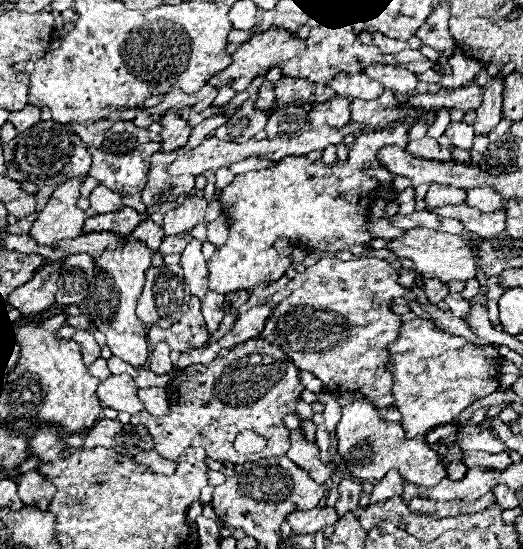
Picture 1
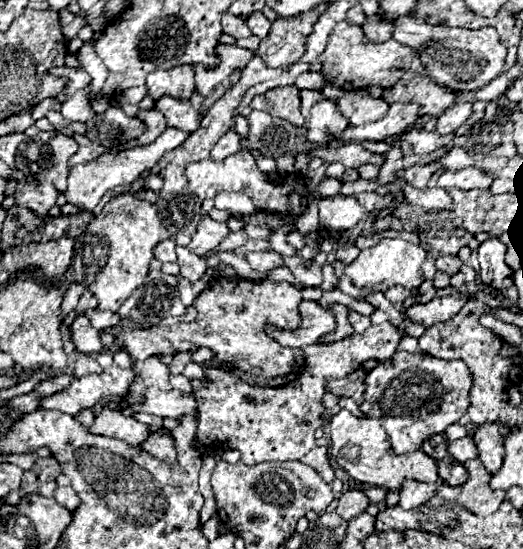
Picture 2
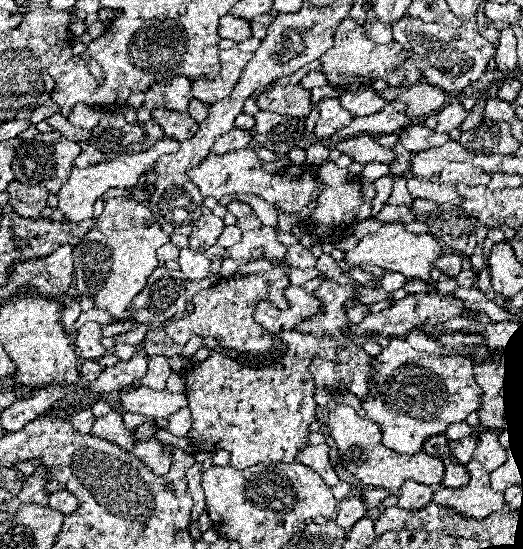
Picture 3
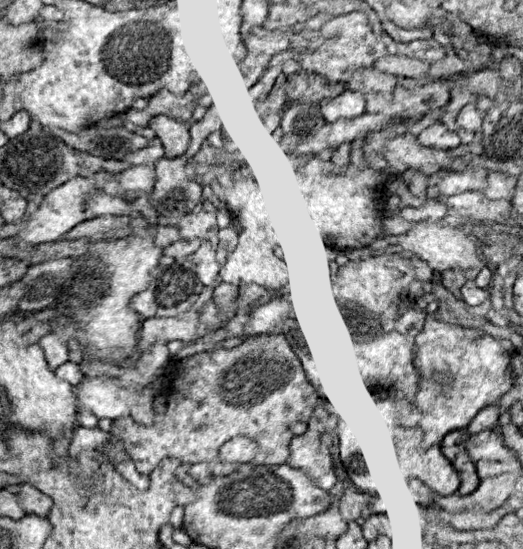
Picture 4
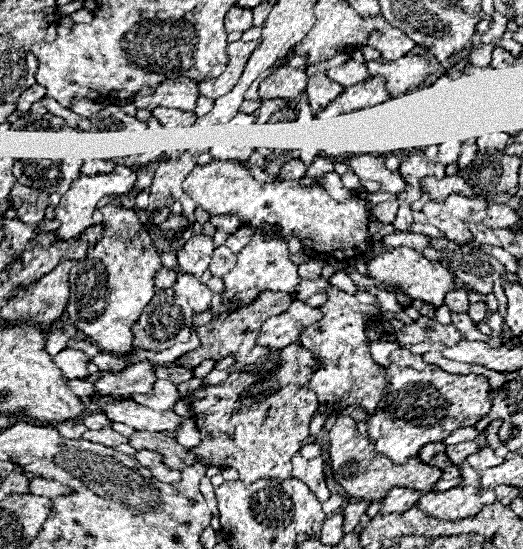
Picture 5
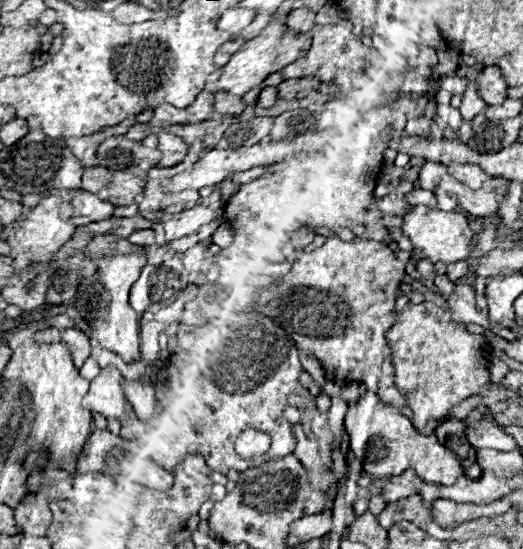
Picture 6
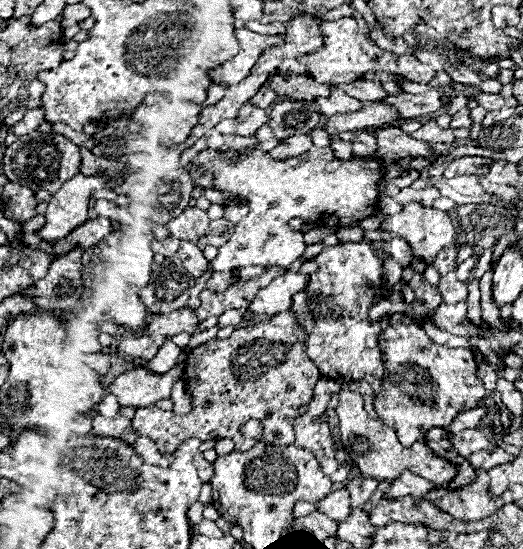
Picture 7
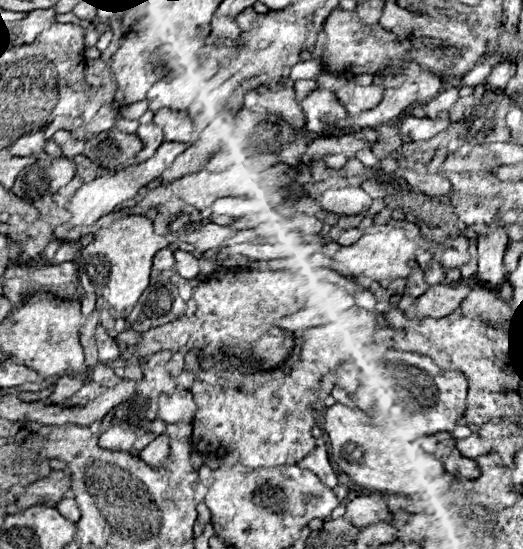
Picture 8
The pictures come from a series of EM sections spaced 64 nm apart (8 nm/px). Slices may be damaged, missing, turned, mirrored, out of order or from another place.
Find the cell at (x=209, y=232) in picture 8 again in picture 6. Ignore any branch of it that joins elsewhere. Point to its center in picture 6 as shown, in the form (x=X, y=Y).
(x=186, y=222)

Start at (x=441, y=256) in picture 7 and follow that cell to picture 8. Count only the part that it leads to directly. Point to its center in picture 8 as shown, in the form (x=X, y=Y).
(x=450, y=259)

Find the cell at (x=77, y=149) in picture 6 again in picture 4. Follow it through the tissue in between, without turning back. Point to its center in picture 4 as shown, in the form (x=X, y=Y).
(x=83, y=141)

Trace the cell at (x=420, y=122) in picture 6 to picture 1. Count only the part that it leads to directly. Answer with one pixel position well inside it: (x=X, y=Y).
(x=428, y=149)

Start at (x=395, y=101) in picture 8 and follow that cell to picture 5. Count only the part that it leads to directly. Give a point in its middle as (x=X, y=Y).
(x=374, y=93)

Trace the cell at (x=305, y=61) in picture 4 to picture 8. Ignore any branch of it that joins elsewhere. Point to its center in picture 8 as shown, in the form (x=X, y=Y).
(x=350, y=48)

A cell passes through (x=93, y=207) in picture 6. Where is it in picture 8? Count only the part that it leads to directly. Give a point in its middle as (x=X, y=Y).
(x=118, y=263)

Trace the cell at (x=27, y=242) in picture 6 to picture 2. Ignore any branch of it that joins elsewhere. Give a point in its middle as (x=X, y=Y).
(x=87, y=183)

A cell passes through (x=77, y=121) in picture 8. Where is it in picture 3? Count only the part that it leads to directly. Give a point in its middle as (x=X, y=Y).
(x=49, y=108)

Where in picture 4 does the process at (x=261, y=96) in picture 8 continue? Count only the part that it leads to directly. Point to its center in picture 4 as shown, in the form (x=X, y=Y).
(x=310, y=89)

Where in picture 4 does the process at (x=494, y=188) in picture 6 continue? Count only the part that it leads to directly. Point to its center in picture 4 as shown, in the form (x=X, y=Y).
(x=473, y=205)

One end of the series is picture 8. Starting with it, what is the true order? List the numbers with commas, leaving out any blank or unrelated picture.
8, 2, 3, 5, 7, 4, 1, 6

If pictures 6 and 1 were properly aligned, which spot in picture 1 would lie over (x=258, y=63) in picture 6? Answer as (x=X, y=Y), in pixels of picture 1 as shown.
(x=260, y=57)

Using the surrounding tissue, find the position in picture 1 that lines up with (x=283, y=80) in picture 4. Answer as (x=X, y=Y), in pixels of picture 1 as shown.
(x=268, y=88)

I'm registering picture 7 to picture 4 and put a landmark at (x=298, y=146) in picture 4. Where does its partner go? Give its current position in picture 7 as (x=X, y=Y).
(x=293, y=135)

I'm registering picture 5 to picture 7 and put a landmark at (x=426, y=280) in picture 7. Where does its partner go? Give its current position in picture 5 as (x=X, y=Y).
(x=436, y=319)

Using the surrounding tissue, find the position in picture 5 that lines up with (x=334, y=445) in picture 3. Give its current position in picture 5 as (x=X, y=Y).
(x=328, y=461)

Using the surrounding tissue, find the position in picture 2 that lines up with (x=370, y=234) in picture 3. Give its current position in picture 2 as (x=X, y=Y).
(x=370, y=245)

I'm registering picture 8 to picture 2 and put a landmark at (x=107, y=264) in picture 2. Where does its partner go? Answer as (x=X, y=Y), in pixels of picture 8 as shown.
(x=112, y=278)

